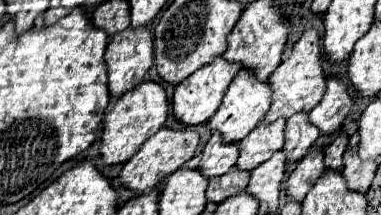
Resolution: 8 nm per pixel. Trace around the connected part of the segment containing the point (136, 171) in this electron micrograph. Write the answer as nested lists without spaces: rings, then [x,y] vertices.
[[[161,127],[159,133],[151,135],[141,149],[123,165],[119,173],[119,181],[133,189],[133,191],[147,191],[159,185],[169,173],[173,173],[177,167],[181,167],[185,161],[189,161],[199,145],[199,133],[193,127],[181,127],[181,129],[171,129],[171,127]]]

